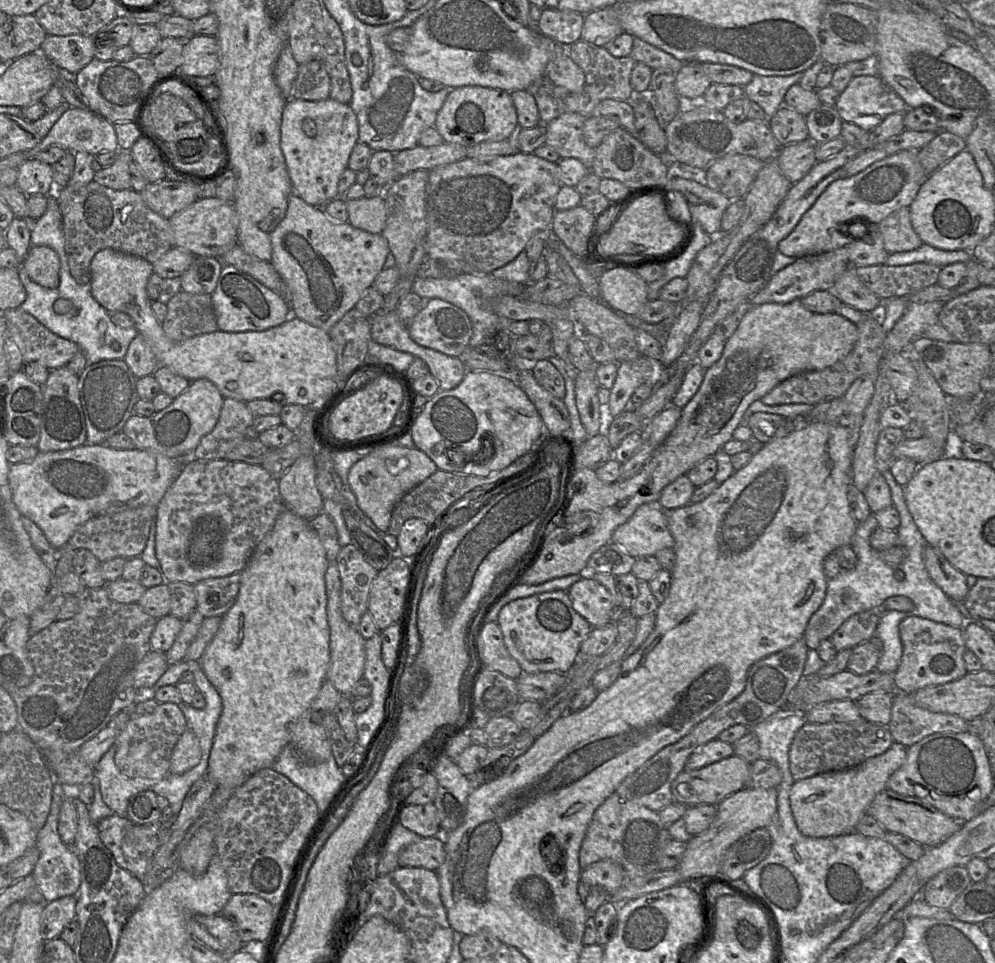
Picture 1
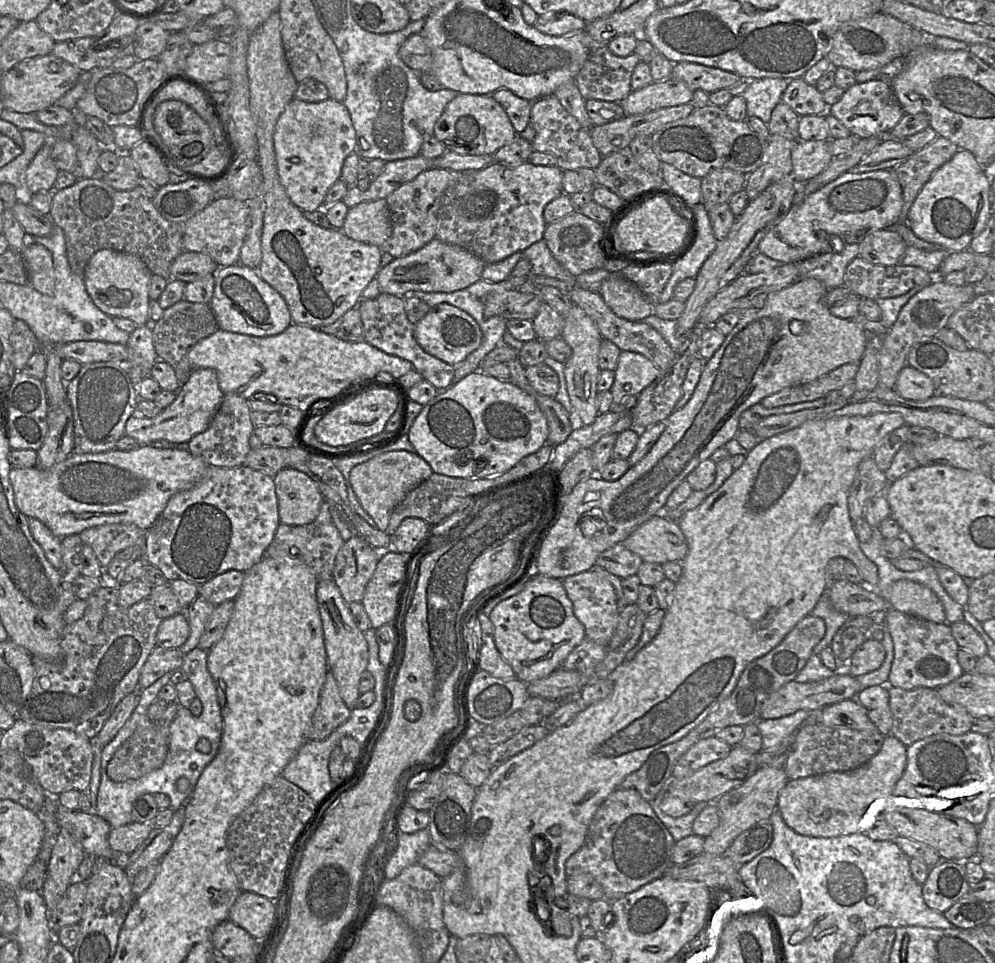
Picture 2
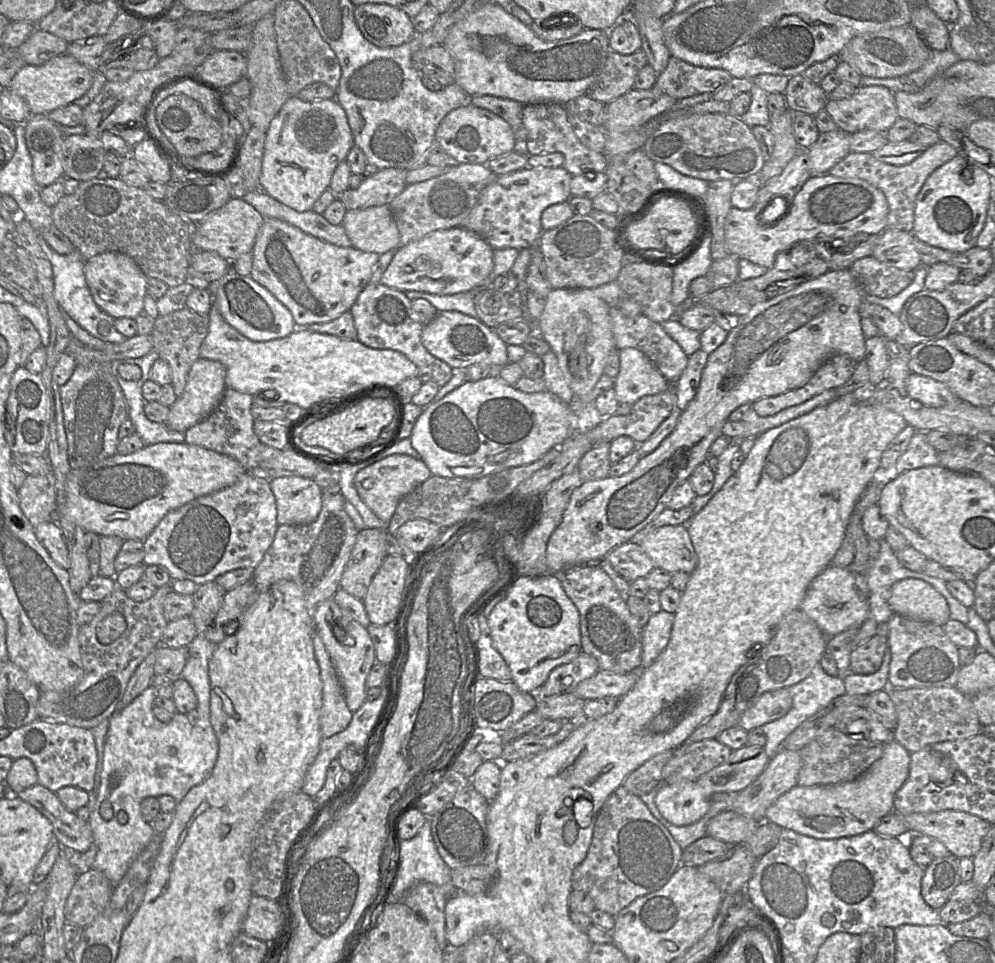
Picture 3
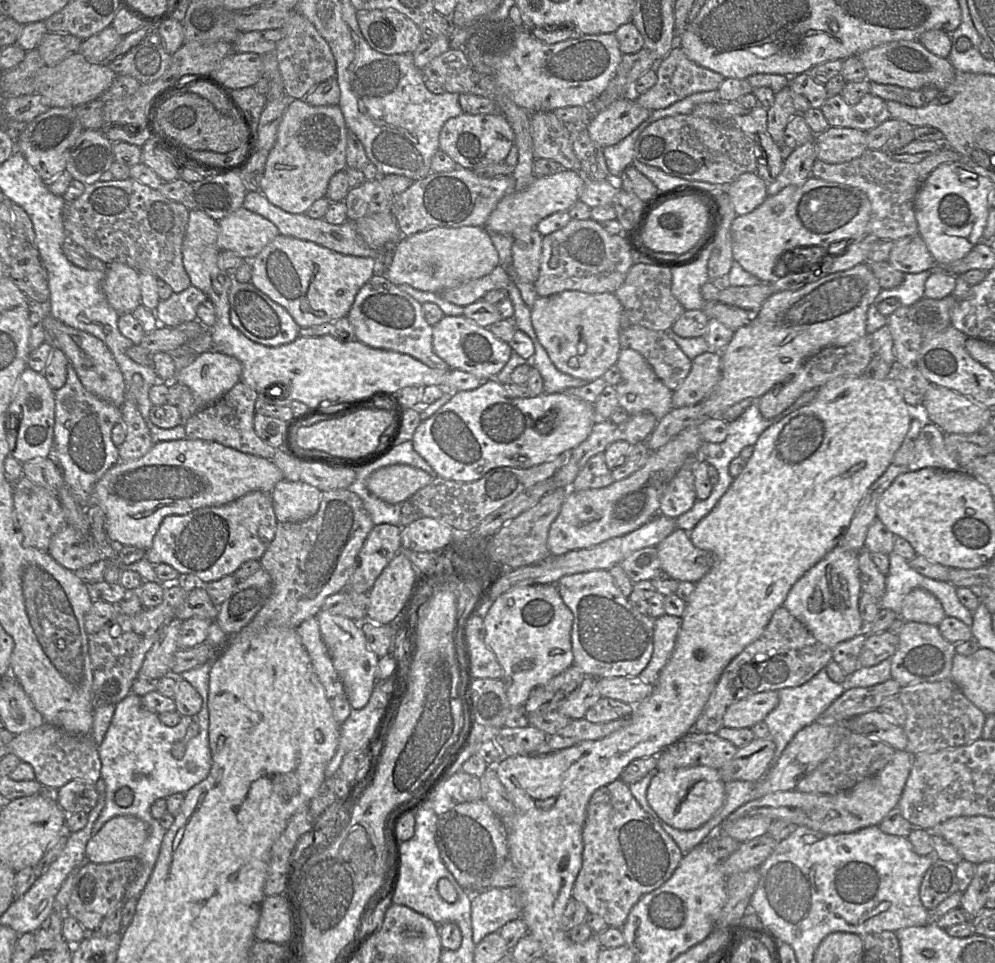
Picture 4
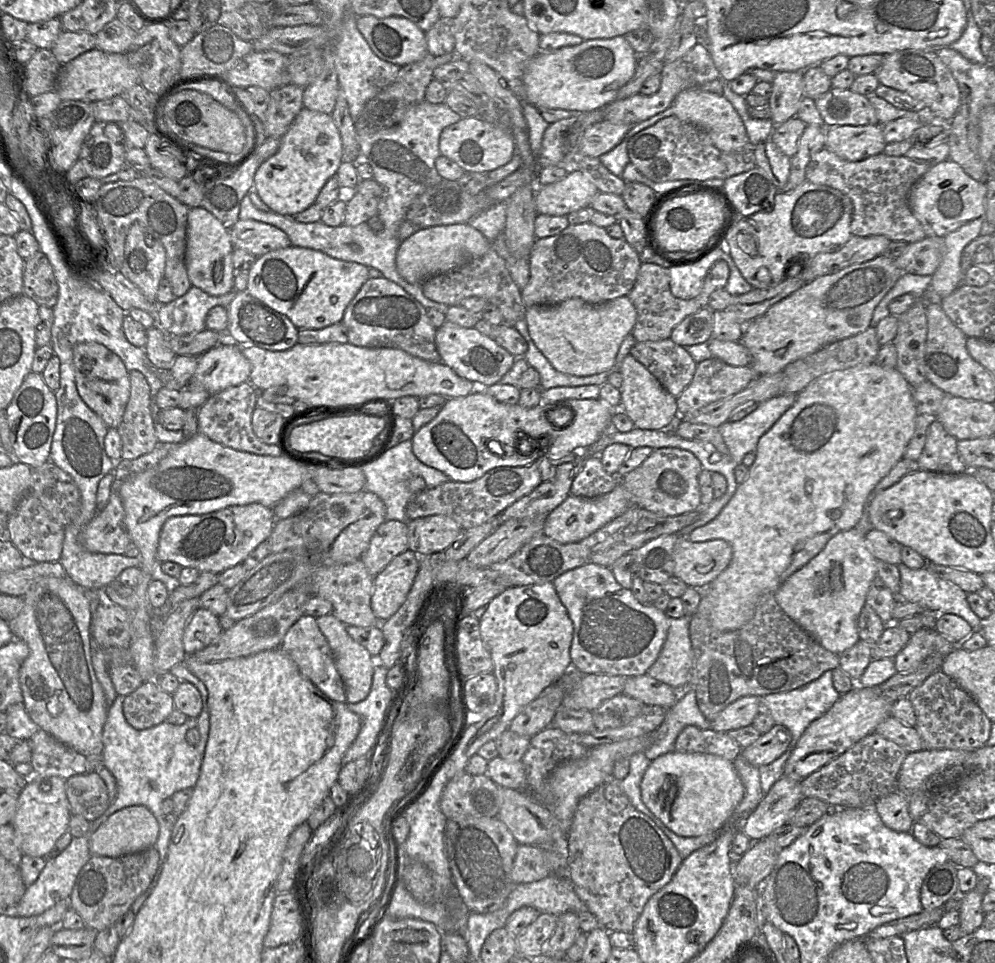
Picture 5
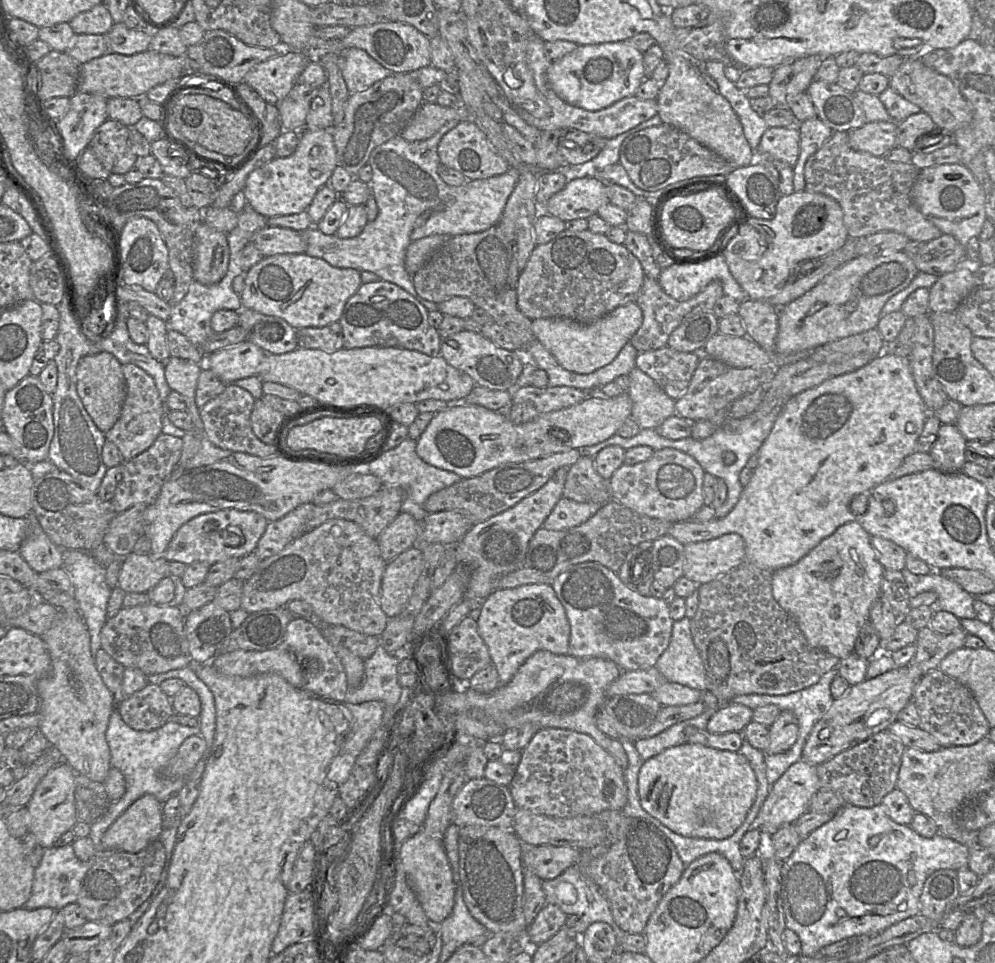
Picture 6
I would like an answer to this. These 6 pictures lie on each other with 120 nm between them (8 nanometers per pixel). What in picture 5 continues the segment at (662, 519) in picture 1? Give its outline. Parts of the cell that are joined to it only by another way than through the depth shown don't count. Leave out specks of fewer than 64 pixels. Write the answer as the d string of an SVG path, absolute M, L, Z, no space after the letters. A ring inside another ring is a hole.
M679 536L673 551L674 577L688 587L704 589L725 570L732 554L731 545L725 540L692 542L687 536Z

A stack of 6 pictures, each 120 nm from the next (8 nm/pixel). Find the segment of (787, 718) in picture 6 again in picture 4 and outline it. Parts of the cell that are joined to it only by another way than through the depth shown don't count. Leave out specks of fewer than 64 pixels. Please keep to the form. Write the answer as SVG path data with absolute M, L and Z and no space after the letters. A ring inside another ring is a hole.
M754 738L749 744L739 747L733 758L719 769L724 783L744 780L757 783L772 765L775 743L770 738Z

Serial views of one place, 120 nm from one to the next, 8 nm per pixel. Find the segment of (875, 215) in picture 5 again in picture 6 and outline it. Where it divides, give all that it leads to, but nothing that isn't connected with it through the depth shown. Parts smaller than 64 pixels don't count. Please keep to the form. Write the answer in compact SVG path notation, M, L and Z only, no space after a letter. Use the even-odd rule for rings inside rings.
M836 131L808 158L804 167L805 190L831 197L839 203L849 238L857 239L880 231L894 231L905 235L909 240L928 242L940 237L942 232L922 215L912 199L912 187L919 171L911 162L892 162L882 156L856 151L849 146L848 132Z

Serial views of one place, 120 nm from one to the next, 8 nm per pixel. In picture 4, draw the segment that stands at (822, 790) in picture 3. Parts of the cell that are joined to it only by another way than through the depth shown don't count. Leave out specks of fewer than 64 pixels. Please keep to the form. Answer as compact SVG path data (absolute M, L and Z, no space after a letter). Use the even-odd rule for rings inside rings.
M895 750L891 760L877 774L868 777L853 788L836 794L800 792L797 789L774 792L755 798L732 812L726 819L737 820L750 816L766 816L774 820L787 820L797 826L807 826L824 834L840 834L879 825L898 805L913 766L913 755L906 750Z

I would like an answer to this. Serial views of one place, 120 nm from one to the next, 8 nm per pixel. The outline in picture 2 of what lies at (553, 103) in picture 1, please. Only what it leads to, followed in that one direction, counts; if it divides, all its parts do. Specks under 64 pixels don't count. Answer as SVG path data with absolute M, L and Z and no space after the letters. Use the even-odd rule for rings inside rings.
M595 45L576 76L575 82L586 100L620 102L632 91L632 74L640 62L641 58L635 53L620 57L613 54L608 45Z

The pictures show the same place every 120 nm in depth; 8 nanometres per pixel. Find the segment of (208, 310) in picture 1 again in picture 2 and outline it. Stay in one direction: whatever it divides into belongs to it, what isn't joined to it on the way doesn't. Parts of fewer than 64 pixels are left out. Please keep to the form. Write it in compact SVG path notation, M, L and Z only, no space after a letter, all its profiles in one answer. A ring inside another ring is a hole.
M180 300L164 310L162 317L151 324L153 343L157 358L170 364L182 385L190 373L192 366L188 359L188 351L198 341L210 336L218 325L209 303Z

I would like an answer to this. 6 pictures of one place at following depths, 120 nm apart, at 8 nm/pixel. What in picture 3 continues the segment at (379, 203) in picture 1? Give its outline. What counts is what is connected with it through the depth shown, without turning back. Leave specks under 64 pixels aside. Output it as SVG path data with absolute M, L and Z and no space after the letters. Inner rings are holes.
M389 205L348 210L341 225L358 250L381 255L400 247L400 232Z

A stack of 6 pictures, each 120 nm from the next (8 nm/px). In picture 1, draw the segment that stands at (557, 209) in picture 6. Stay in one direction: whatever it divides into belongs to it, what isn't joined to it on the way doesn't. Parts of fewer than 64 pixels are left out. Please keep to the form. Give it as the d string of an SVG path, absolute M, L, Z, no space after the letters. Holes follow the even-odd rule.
M517 152L491 160L464 158L429 170L425 193L428 225L426 256L454 273L489 274L505 266L525 251L534 234L550 230L561 186L558 164L534 153Z

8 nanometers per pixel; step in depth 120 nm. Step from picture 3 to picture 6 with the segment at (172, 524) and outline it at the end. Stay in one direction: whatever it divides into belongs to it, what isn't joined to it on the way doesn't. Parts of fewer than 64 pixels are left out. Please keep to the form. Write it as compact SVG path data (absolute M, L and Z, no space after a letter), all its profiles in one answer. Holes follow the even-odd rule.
M234 508L201 514L177 530L163 557L169 562L178 561L187 566L194 562L214 565L229 558L242 558L254 552L268 522L257 512L240 511Z

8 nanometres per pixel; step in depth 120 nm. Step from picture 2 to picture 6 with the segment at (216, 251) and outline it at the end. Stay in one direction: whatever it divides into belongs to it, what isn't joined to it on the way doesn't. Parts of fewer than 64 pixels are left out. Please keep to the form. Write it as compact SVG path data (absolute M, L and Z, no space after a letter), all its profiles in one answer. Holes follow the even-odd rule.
M265 226L253 235L250 243L253 243L264 257L302 254L306 251L306 242L301 232L289 228Z

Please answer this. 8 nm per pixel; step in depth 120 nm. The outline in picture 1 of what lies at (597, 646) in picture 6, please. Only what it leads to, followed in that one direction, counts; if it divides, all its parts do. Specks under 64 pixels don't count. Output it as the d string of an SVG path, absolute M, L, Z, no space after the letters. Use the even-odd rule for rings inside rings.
M586 574L568 590L572 607L592 628L606 626L611 621L612 596L600 583Z

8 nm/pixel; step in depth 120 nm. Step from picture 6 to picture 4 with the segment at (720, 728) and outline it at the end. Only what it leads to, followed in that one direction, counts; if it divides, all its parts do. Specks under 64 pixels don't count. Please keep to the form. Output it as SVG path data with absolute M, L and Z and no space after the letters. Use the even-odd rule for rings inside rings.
M765 691L750 695L731 704L724 716L723 726L728 728L752 728L777 706L777 691Z

